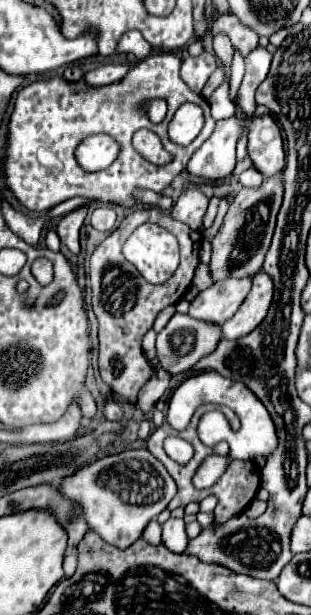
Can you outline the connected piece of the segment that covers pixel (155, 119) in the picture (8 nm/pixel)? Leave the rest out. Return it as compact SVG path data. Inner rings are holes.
M154 99L146 105L146 111L148 111L148 117L152 123L160 123L166 116L167 103L163 99Z

